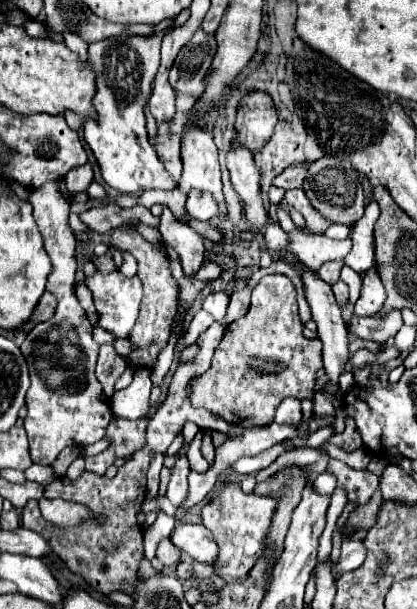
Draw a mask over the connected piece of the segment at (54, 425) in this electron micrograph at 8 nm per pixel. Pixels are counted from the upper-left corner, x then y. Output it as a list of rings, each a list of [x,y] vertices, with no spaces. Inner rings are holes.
[[[62,179],[50,181],[46,185],[38,187],[38,189],[32,191],[32,195],[28,199],[32,203],[32,207],[34,207],[34,219],[36,219],[38,229],[42,233],[46,253],[50,255],[50,261],[52,261],[52,273],[48,275],[46,291],[50,291],[58,301],[58,307],[56,307],[56,313],[52,315],[52,319],[44,321],[44,323],[38,323],[32,331],[28,331],[22,345],[20,345],[20,349],[22,349],[22,353],[24,353],[26,361],[28,361],[30,381],[32,381],[32,385],[30,385],[28,393],[26,393],[28,415],[24,419],[24,429],[28,433],[32,461],[38,463],[38,465],[50,465],[66,445],[90,445],[90,443],[100,441],[104,437],[106,425],[112,421],[110,405],[106,401],[102,385],[98,383],[98,379],[94,375],[96,359],[98,359],[98,345],[92,339],[92,323],[88,321],[86,311],[78,303],[78,297],[76,297],[76,291],[74,291],[76,269],[78,269],[78,263],[76,263],[76,235],[74,235],[74,231],[72,231],[72,227],[68,223],[70,203],[62,195],[62,191],[58,187],[60,183],[62,183]]]

